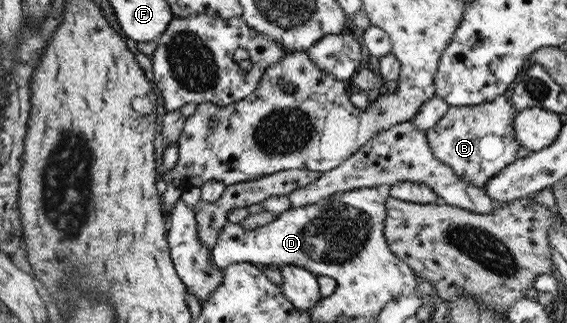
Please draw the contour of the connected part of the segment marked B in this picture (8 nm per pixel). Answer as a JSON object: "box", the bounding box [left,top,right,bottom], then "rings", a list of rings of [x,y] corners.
{"box":[425,96,519,189],"rings":[[[503,96],[489,102],[476,104],[476,106],[447,107],[446,113],[439,118],[432,129],[425,132],[428,147],[430,147],[432,155],[438,161],[449,166],[460,180],[464,180],[478,189],[484,189],[492,176],[516,160],[516,150],[518,150],[519,144],[516,142],[513,132],[515,112],[516,110]]]}

